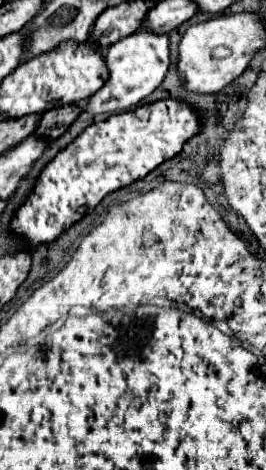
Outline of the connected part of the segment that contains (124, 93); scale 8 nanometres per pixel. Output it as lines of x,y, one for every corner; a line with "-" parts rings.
136,31
116,41
114,45
110,45
108,51
104,53
104,61
110,75
108,75
108,81
90,99
86,99
84,113
88,113
90,117
100,113
120,113
120,111
132,109
162,83
170,63
168,35

